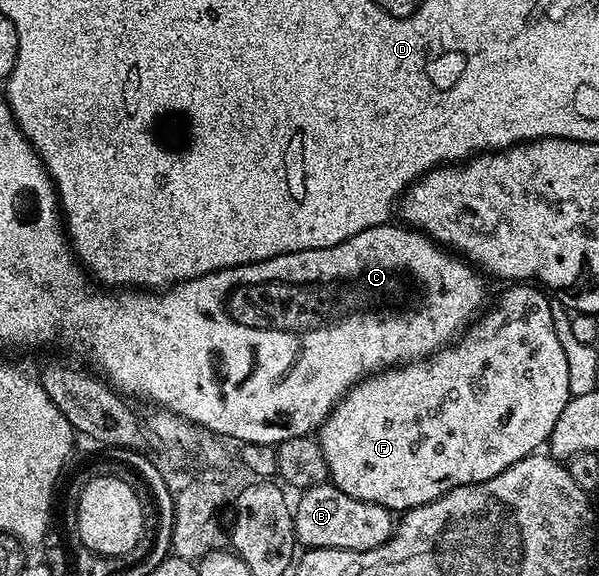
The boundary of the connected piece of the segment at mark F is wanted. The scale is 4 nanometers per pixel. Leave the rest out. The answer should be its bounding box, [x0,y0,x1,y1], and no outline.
[315,283,570,511]

